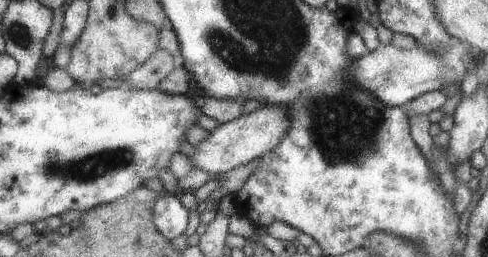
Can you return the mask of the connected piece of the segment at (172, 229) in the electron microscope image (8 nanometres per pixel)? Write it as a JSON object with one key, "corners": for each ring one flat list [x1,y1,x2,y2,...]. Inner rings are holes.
{"corners":[[160,193,151,209,155,230,170,241,186,229,188,210,180,203,176,193]]}

